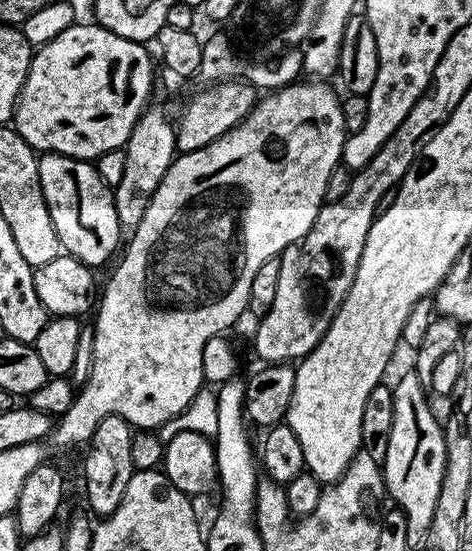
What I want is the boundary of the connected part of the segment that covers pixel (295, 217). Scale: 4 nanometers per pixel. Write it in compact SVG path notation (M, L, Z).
M299 81L296 83L291 83L288 87L280 87L277 91L271 91L263 94L261 98L259 98L258 102L255 103L251 111L247 113L246 117L237 123L231 131L224 133L216 141L212 141L208 145L204 145L204 149L188 151L179 154L177 158L175 158L174 164L168 169L168 173L164 173L164 181L160 181L160 185L156 189L156 193L152 193L152 201L148 201L148 209L144 209L144 217L140 221L140 225L129 236L130 244L128 244L128 239L124 250L121 252L120 258L117 260L117 263L119 262L118 268L111 273L110 280L108 280L107 283L104 283L104 290L101 292L100 298L97 300L96 311L97 314L102 314L102 319L98 319L94 324L92 324L92 330L94 333L94 364L90 370L90 378L87 379L85 383L81 384L80 390L77 392L77 394L75 394L70 408L68 408L68 410L61 415L57 422L53 424L52 430L48 436L48 443L51 443L56 450L62 451L65 449L65 447L72 446L73 443L82 443L81 445L89 444L92 433L96 433L96 425L100 425L100 421L109 415L119 415L121 419L128 420L131 428L134 429L157 429L156 427L159 427L159 429L165 428L166 423L170 419L176 418L177 415L180 414L180 412L184 410L184 408L186 408L195 397L197 397L199 391L203 390L204 380L202 378L202 354L204 353L204 345L208 345L208 341L212 341L212 337L229 332L229 327L232 326L242 314L247 314L250 306L252 277L256 277L256 272L260 269L260 265L264 265L264 261L268 261L269 259L279 258L287 247L292 246L293 243L304 238L312 229L312 225L318 216L318 210L324 206L328 177L334 171L335 167L339 166L342 157L342 146L345 145L348 134L346 126L344 125L344 113L342 112L342 104L339 96L334 96L333 89L326 86L330 85L327 85L322 81Z

